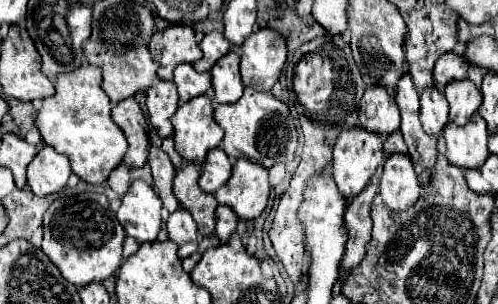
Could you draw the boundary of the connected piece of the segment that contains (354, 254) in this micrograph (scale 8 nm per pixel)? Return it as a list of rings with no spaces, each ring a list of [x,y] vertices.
[[[369,182],[347,206],[345,212],[345,226],[349,230],[349,240],[345,244],[345,254],[341,260],[341,278],[345,274],[349,274],[349,270],[353,266],[357,266],[361,262],[361,258],[365,256],[365,248],[371,240],[371,202],[373,196],[377,194],[377,186],[373,182]]]

